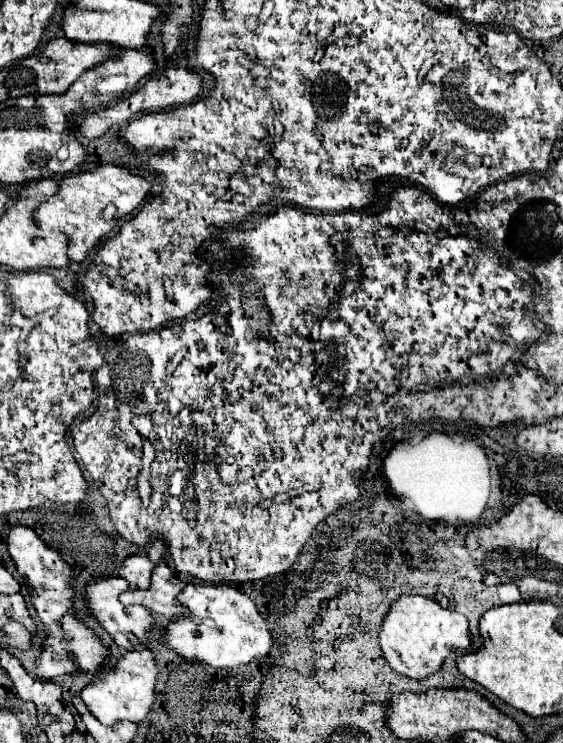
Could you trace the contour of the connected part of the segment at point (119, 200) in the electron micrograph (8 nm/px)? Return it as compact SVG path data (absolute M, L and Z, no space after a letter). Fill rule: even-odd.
M101 165L93 171L67 175L65 179L61 179L59 193L35 211L35 221L41 227L47 225L51 229L63 229L71 237L67 251L69 259L83 261L101 243L103 237L113 235L121 217L135 211L149 197L149 189L149 181L133 175L127 167ZM105 211L112 212L111 217L107 217Z

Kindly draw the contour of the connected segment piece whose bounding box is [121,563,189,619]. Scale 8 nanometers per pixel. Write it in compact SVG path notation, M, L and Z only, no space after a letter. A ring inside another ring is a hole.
M161 563L153 569L153 579L151 587L147 591L133 591L133 593L123 593L121 603L123 605L143 605L145 609L153 613L161 613L169 619L179 619L189 615L187 607L181 607L177 603L179 591L183 591L183 581L171 573L171 569Z

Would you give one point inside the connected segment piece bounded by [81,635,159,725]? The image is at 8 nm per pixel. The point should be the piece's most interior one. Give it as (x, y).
(127, 694)

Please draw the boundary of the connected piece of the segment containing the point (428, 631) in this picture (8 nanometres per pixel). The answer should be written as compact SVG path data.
M401 595L395 601L395 605L385 617L379 639L389 665L397 673L417 681L441 671L443 661L453 651L473 647L473 635L469 631L469 621L465 615L451 609L443 609L433 599L419 595Z

